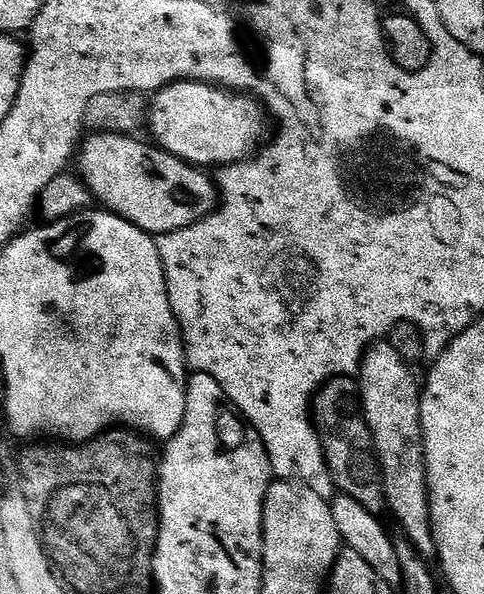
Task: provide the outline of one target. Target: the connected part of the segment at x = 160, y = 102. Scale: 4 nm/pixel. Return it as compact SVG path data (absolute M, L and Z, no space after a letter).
M178 80L165 83L151 97L146 124L149 129L152 127L151 139L164 151L188 164L223 166L257 155L265 143L264 131L270 120L264 105L251 94L201 84L198 80Z

